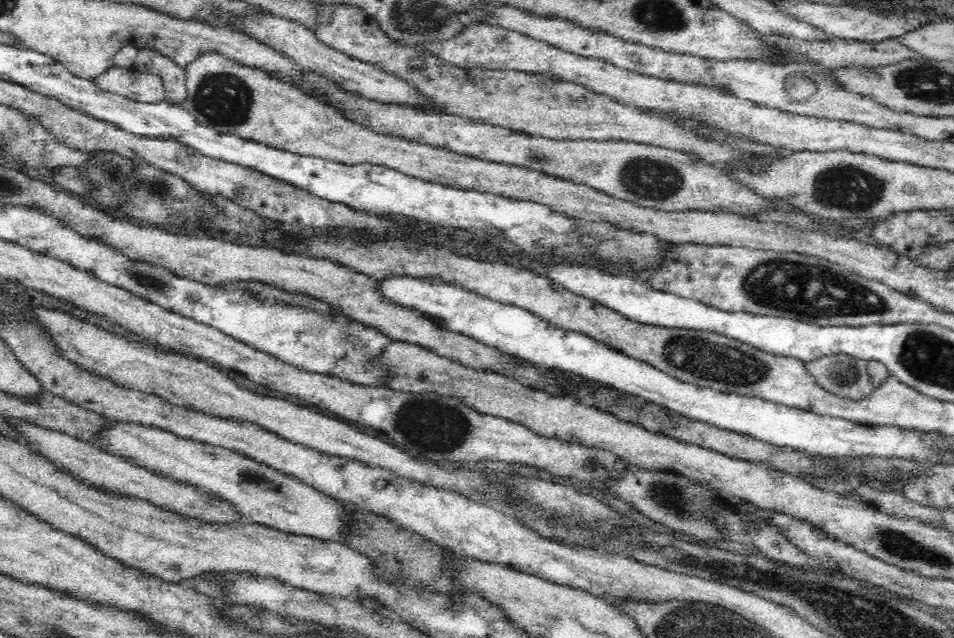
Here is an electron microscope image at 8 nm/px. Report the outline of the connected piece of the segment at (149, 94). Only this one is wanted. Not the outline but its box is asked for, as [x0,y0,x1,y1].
[91,65,167,104]

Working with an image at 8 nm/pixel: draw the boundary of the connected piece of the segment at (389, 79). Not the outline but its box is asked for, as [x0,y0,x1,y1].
[230,14,434,108]

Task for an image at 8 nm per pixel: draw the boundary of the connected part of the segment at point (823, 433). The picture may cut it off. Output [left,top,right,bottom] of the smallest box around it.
[377,275,934,460]

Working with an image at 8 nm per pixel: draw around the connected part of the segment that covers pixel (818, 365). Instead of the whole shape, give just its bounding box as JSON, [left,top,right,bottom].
[805,353,873,400]

